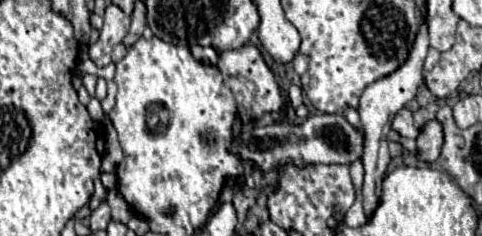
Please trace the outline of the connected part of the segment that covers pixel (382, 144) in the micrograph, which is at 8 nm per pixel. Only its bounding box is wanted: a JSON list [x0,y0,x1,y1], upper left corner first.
[358,24,428,216]

